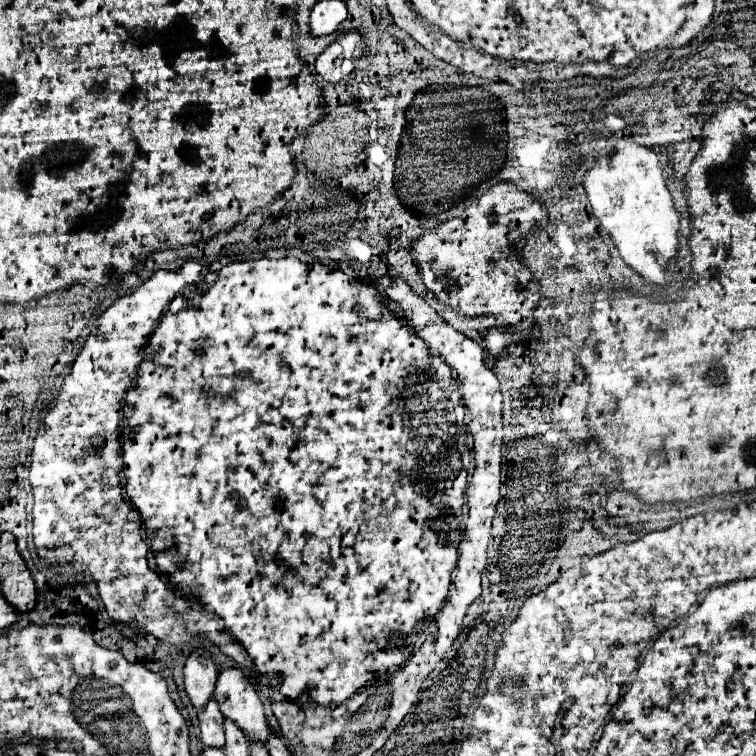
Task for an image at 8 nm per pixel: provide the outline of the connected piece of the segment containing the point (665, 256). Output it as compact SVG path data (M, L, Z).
M632 136L614 138L614 152L598 158L584 172L582 186L594 216L614 240L624 262L644 276L646 282L666 286L670 282L668 264L678 248L678 212L674 210L654 150L634 142Z

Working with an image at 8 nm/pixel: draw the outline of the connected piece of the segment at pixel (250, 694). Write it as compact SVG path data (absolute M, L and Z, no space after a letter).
M220 668L214 698L222 714L236 720L244 728L246 736L256 736L256 740L268 738L268 724L264 718L262 702L250 684L250 680L234 668Z

